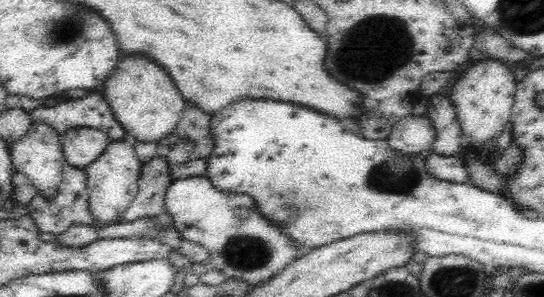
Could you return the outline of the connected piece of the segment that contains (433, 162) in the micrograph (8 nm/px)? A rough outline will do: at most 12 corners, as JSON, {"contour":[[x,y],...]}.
{"contour":[[424,154],[426,169],[439,180],[470,179],[458,155]]}

